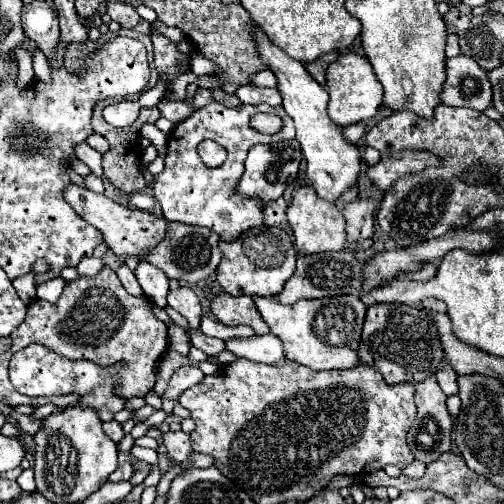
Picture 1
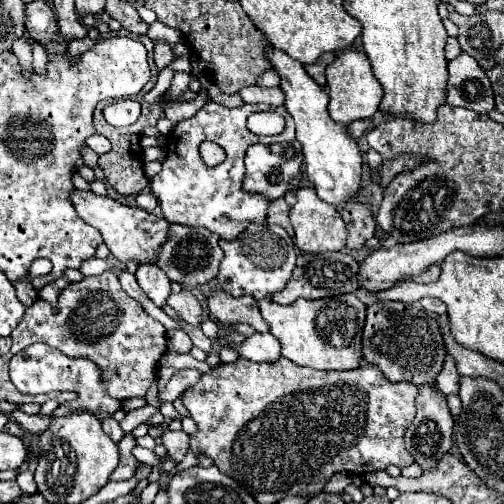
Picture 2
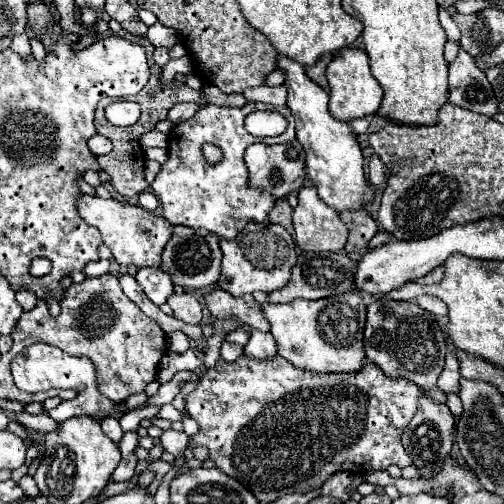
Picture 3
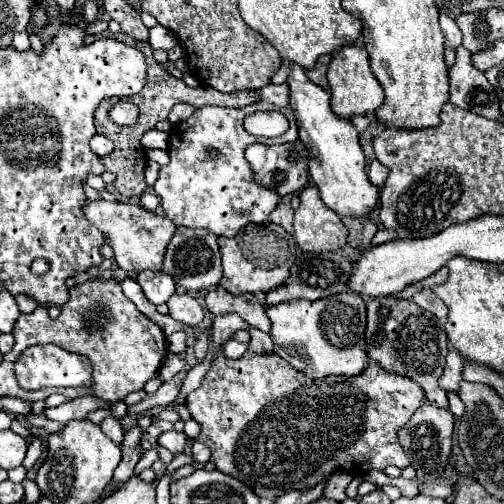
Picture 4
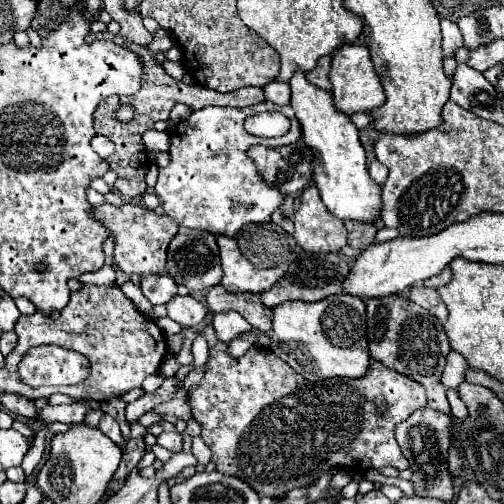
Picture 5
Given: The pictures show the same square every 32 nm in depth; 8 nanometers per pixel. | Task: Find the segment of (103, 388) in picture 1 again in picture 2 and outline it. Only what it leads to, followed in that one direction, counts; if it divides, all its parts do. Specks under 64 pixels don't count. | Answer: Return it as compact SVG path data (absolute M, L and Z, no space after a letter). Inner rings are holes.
M32 344L22 352L18 352L16 356L12 356L10 380L22 394L36 396L36 394L50 394L60 390L74 390L78 394L74 404L58 406L52 416L66 416L68 412L74 412L74 410L88 410L96 414L100 420L108 420L116 410L122 408L122 400L116 400L110 394L106 394L106 386L104 386L106 380L102 376L102 370L92 360L68 358L62 352L48 348L46 344Z

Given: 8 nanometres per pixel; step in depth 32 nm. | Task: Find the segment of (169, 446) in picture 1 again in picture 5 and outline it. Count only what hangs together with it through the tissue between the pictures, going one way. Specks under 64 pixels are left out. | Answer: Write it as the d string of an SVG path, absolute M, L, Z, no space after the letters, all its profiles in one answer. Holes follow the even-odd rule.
M162 432L156 440L160 446L168 448L170 452L182 452L182 434L180 432Z

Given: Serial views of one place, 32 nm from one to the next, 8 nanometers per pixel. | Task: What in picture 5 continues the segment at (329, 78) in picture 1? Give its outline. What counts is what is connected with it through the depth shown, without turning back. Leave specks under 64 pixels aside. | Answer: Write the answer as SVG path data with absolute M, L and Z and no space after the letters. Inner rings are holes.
M346 44L342 48L338 48L332 56L332 68L328 74L330 82L332 82L332 98L334 98L334 106L338 112L352 116L356 112L372 112L374 108L382 106L386 96L382 90L382 84L374 72L372 60L370 60L370 52L366 46L356 46L356 44Z

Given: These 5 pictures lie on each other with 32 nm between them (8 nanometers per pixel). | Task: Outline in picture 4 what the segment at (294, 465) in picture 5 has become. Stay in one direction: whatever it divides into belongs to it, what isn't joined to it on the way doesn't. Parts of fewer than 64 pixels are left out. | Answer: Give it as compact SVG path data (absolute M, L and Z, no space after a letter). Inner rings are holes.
M218 350L200 388L186 396L186 408L200 424L202 430L196 440L212 450L210 460L216 468L244 482L258 498L276 500L292 490L314 488L336 470L366 474L368 470L384 470L390 464L398 468L410 466L398 444L398 430L418 410L420 400L424 400L424 390L414 380L392 376L372 360L358 376L324 376L314 380L276 354L256 356L246 352L238 360L226 360L222 350Z

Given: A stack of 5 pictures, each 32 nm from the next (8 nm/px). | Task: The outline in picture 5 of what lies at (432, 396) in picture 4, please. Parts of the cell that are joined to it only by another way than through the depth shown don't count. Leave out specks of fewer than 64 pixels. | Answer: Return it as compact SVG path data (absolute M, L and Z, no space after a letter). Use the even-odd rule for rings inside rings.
M402 296L370 298L366 302L366 312L368 312L366 336L370 356L382 362L386 368L420 382L426 388L430 408L450 412L450 404L446 400L446 388L440 384L440 376L448 354L448 338L438 318Z

